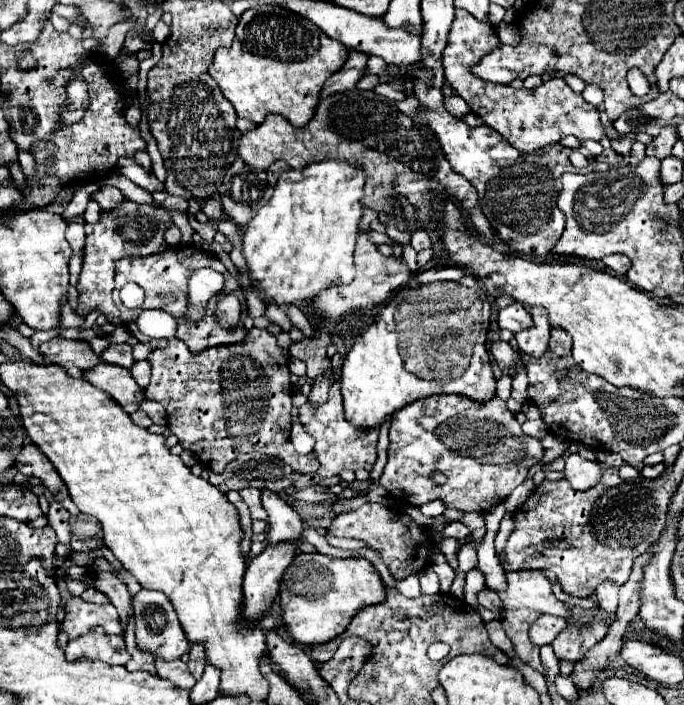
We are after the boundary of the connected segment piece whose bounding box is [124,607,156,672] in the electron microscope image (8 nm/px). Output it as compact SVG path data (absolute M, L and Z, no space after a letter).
M133 607L130 609L130 619L127 625L126 636L124 636L124 640L126 640L126 650L128 654L132 656L132 660L126 664L126 668L128 668L130 672L136 672L136 670L156 672L156 668L154 668L154 656L152 656L150 652L144 652L144 650L140 650L140 648L136 646L135 617Z

